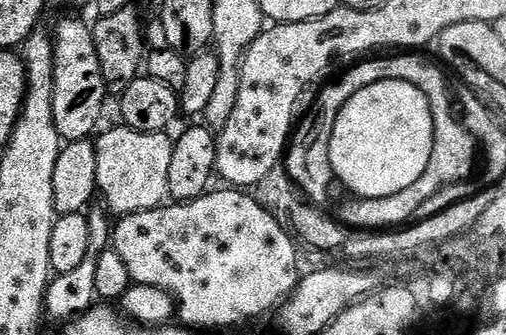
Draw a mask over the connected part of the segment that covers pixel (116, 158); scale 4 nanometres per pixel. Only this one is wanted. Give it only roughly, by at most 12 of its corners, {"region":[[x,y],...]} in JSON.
{"region":[[121,124],[97,135],[97,193],[111,215],[168,198],[175,139]]}

